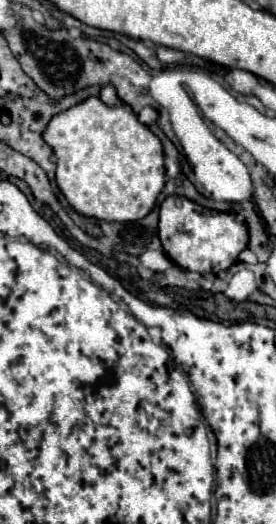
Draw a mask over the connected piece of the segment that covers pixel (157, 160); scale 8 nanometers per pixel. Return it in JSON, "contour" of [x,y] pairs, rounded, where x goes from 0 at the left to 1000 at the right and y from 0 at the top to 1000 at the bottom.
{"contour":[[[355,185],[188,223],[159,269],[203,296],[203,353],[261,399],[370,422],[507,422],[565,391],[601,349],[580,265],[500,231],[464,200],[391,204]]]}

